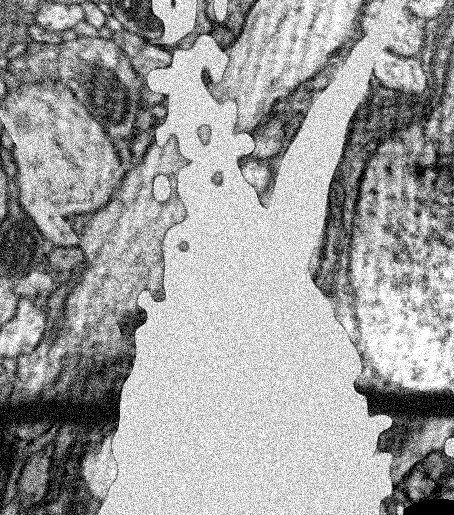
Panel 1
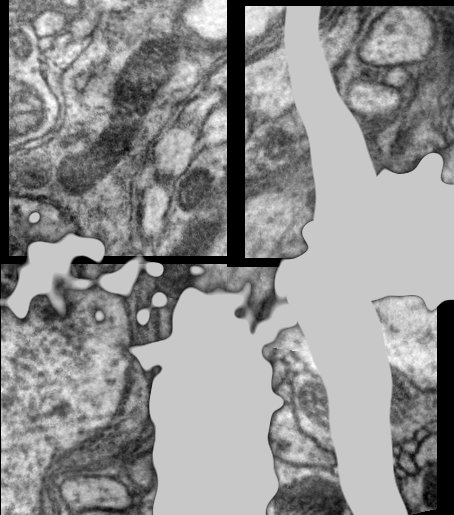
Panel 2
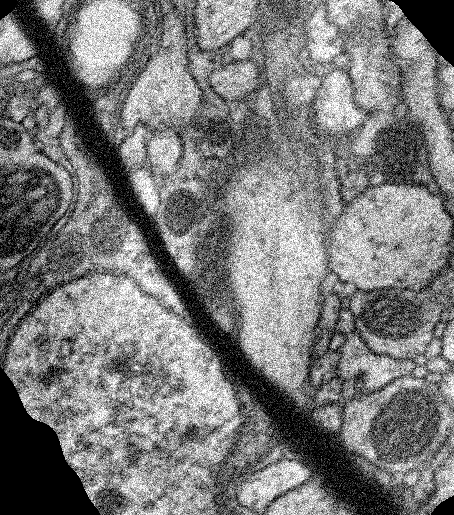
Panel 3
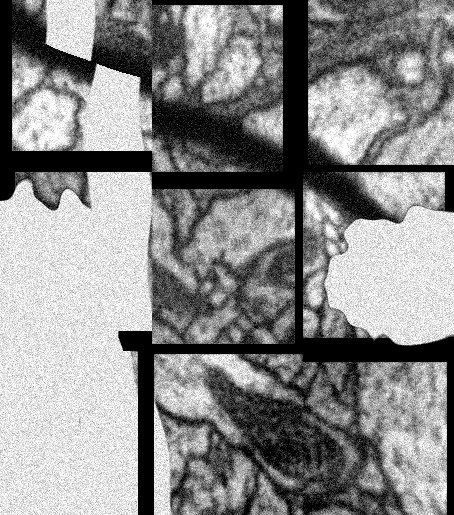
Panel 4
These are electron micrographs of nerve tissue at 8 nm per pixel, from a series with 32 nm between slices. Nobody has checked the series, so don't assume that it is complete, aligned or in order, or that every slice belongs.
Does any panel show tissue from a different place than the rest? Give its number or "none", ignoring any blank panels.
4

